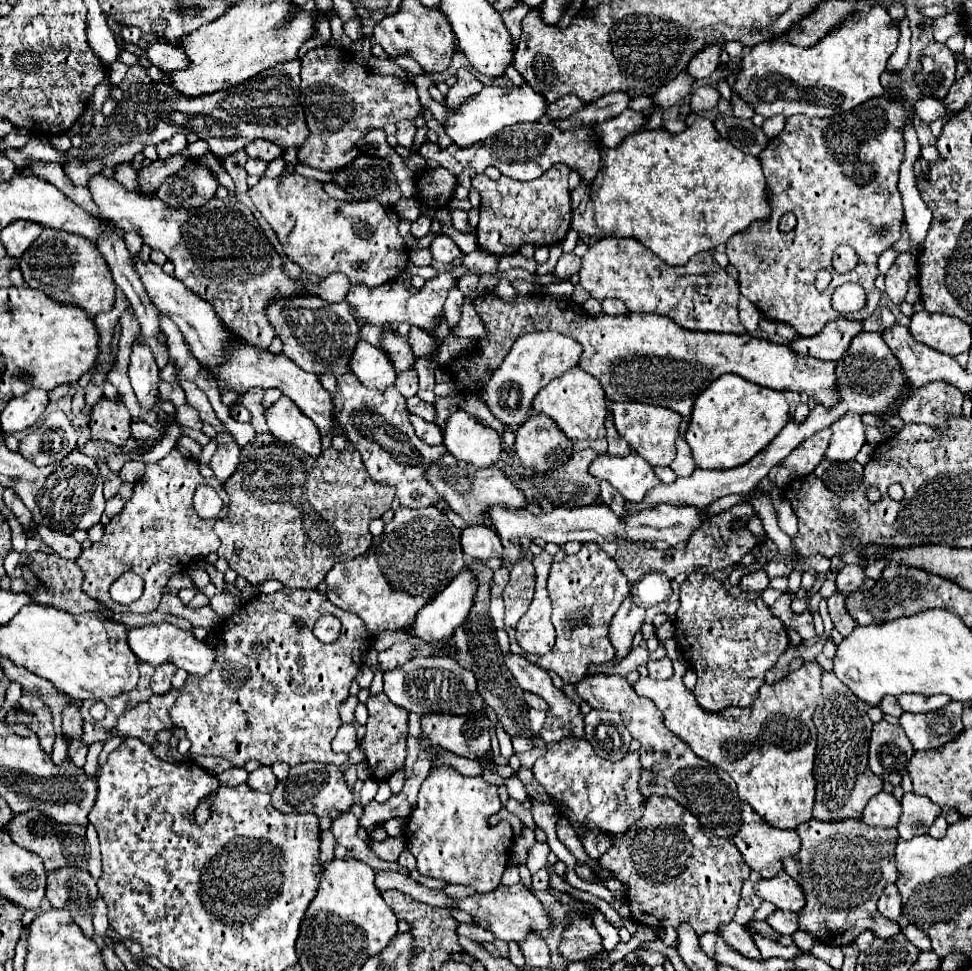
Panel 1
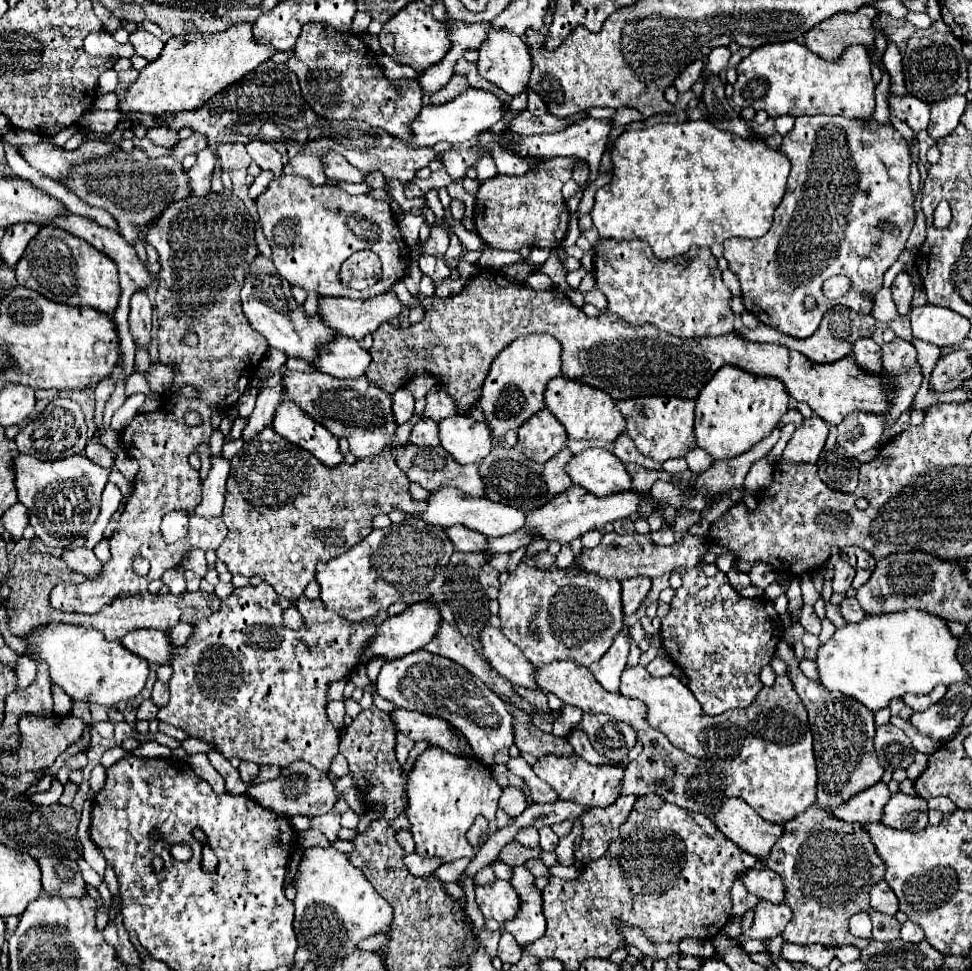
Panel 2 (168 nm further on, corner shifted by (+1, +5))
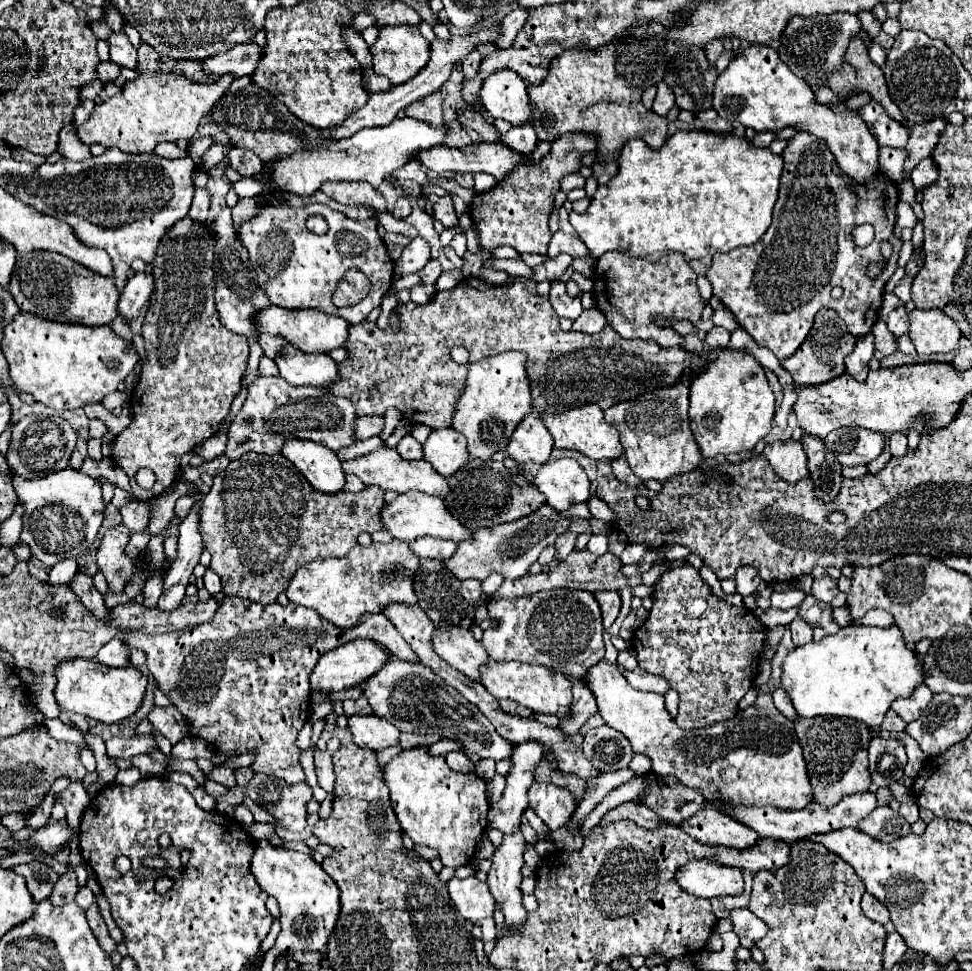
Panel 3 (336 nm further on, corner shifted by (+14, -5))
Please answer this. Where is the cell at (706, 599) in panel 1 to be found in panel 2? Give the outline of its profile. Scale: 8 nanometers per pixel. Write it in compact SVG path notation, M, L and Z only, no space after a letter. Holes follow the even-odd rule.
M703 564L695 570L679 570L679 574L683 578L683 586L671 600L669 614L661 620L661 638L665 652L671 654L673 662L681 666L689 676L691 692L707 716L717 716L731 708L747 708L763 686L759 680L761 668L771 662L777 644L783 638L781 618L777 616L771 600L763 596L743 598L715 564Z

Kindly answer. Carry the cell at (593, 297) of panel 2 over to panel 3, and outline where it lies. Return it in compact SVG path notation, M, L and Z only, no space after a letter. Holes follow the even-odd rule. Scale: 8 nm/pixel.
M560 280L552 282L550 304L554 306L554 310L556 310L556 314L560 318L570 318L570 320L576 320L582 314L582 310L584 310L582 304L580 304L580 298L568 296L568 292L564 288L564 282L560 282Z

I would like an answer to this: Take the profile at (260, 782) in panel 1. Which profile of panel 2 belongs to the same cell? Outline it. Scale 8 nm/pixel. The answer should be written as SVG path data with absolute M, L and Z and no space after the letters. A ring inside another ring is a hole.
M241 762L239 774L241 774L241 780L243 780L247 786L251 786L253 780L257 778L257 774L259 774L259 766L253 764L253 762Z

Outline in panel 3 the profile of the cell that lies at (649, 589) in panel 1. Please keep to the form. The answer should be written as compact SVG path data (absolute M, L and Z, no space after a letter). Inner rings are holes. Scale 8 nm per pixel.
M596 592L594 596L602 610L602 624L604 628L610 628L620 612L620 594L618 592Z

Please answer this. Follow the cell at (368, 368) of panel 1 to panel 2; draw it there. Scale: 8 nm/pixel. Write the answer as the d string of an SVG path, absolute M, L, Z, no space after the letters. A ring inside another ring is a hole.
M335 338L329 344L319 346L319 356L311 362L317 370L335 378L359 378L371 364L369 350L363 350L355 338Z

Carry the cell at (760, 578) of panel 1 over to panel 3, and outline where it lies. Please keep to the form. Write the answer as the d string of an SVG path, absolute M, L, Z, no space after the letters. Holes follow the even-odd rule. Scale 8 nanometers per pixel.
M742 566L742 568L738 568L734 580L736 580L736 590L742 596L750 596L756 592L756 588L760 584L760 574L754 566Z

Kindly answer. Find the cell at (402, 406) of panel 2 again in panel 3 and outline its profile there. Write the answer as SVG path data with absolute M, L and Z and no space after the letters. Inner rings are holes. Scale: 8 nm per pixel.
M380 416L358 418L358 424L354 424L356 440L366 440L366 438L378 436L380 430L382 430L382 426L384 426L384 418L380 418Z

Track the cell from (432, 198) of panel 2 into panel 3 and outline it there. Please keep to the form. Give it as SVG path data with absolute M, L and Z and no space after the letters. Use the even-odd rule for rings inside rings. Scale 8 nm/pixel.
M414 238L410 244L404 248L400 260L396 262L396 270L400 274L410 274L410 272L420 272L426 262L430 260L430 248L424 238Z

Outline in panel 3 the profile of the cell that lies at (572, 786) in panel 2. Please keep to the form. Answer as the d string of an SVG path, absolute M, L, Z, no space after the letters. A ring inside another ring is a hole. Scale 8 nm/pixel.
M536 782L528 790L528 800L530 800L530 808L542 818L542 822L550 830L564 826L576 810L574 796L568 790L558 788L554 784Z

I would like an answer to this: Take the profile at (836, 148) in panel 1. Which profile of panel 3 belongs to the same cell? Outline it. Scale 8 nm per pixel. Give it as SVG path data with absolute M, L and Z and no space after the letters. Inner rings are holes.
M798 132L790 140L782 158L784 158L784 172L780 178L780 196L774 208L772 226L756 244L740 246L726 254L716 254L706 274L708 282L712 284L712 294L736 316L740 328L744 328L754 338L754 342L758 342L758 346L770 348L778 360L792 356L800 348L800 344L804 342L814 324L814 314L824 306L836 310L838 316L842 316L852 336L856 338L866 336L878 322L884 286L898 268L898 252L902 246L902 240L896 240L892 234L896 220L898 188L888 176L878 174L876 180L868 186L854 184L848 176L844 176L836 168L834 156L828 150L826 142L818 140L816 136L810 136L810 132ZM860 224L874 226L876 236L872 246L858 248L854 244L852 230ZM884 240L892 242L892 258L888 258L886 272L882 272L876 280L870 280L866 276L866 266L870 262L884 260L880 252L880 242ZM834 286L840 286L844 290L840 300L832 300L830 296L830 290Z

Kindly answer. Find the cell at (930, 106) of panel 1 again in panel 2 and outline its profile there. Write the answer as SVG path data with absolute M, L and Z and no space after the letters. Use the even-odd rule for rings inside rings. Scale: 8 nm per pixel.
M891 96L889 106L891 106L891 110L893 110L903 122L907 122L915 132L919 132L919 130L923 130L923 128L929 126L931 106L927 106L927 102L915 98L915 96L905 96L905 98Z

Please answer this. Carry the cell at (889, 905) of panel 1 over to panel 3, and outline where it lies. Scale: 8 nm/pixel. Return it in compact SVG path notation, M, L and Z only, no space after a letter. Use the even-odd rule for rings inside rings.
M864 894L864 898L862 898L862 910L864 910L864 914L870 918L870 920L874 920L874 922L880 922L880 924L886 924L888 920L890 920L890 914L888 914L888 910L886 910L886 906L882 904L882 902L878 902L872 894Z

